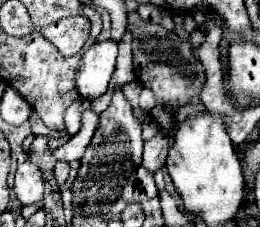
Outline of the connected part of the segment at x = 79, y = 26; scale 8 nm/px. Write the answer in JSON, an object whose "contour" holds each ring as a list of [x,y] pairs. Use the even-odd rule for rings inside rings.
{"contour":[[[65,17],[41,29],[41,35],[49,39],[65,57],[73,57],[81,51],[89,37],[91,23],[87,17]]]}

